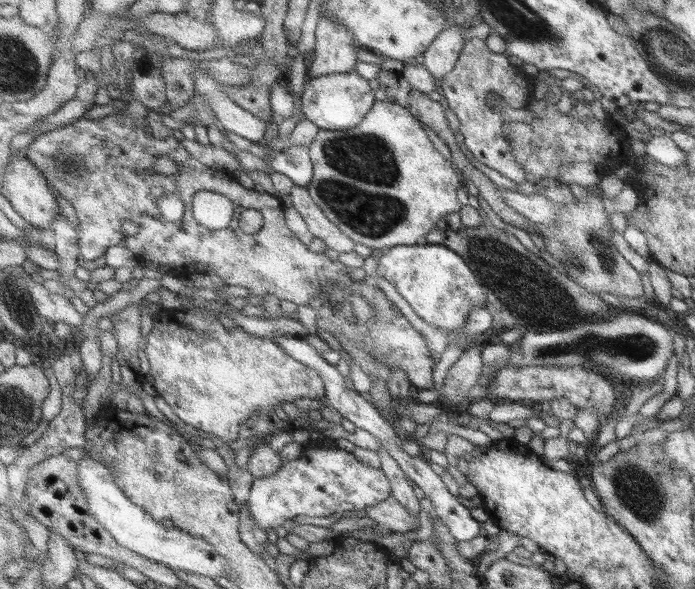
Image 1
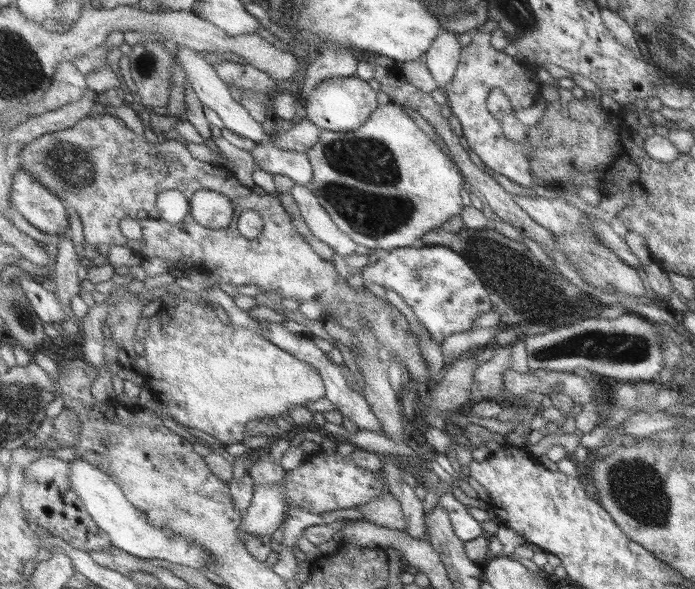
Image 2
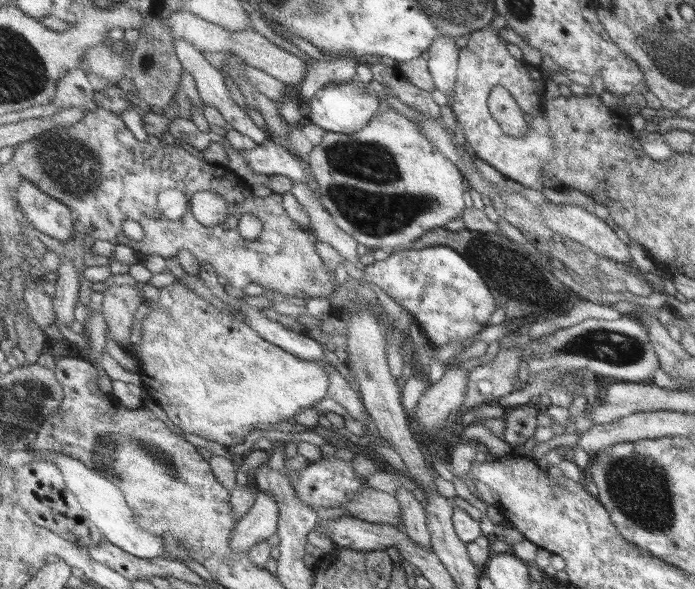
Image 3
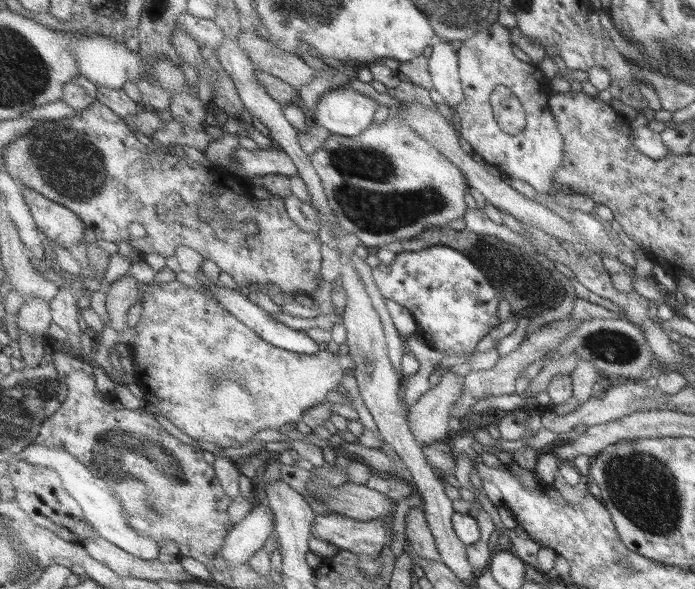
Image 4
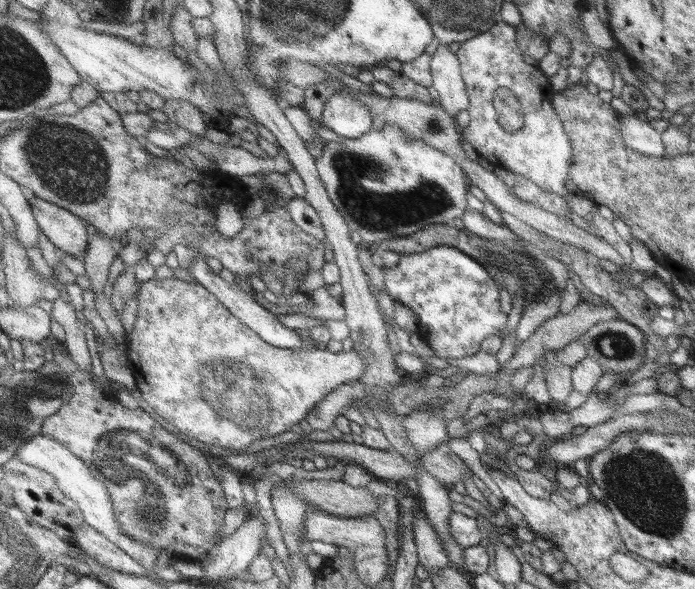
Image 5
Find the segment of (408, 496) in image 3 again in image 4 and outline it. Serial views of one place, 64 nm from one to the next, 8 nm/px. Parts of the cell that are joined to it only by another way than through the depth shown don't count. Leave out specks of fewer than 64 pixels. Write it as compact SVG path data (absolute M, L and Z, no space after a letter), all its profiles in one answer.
M421 505L410 509L405 517L405 533L407 542L411 542L412 548L423 560L440 560L441 554L437 550L437 542L433 532L429 530L429 524Z

